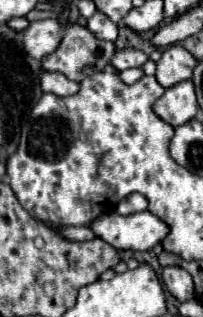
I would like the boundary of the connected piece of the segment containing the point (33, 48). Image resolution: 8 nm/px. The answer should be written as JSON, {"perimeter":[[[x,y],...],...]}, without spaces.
{"perimeter":[[[56,19],[32,21],[28,29],[24,29],[24,49],[34,59],[44,59],[48,53],[56,51],[60,37],[64,37],[64,27]]]}

